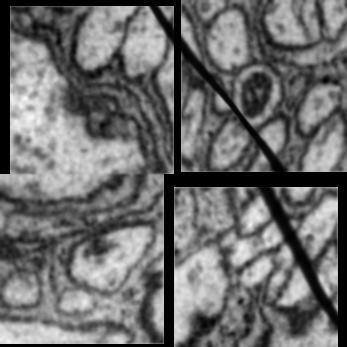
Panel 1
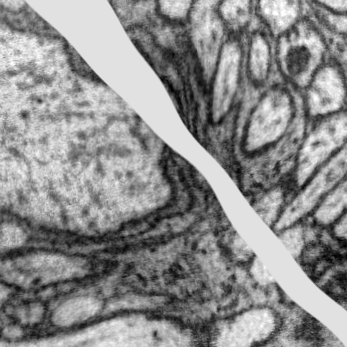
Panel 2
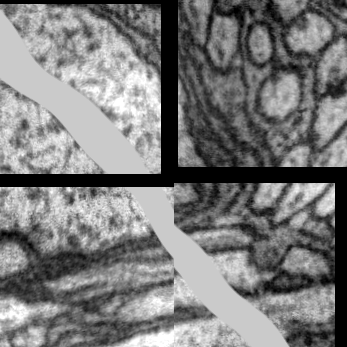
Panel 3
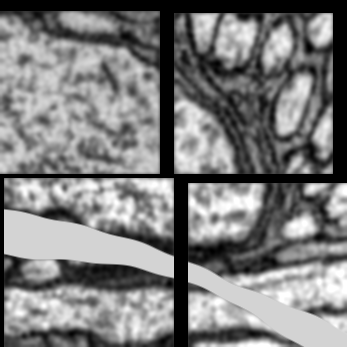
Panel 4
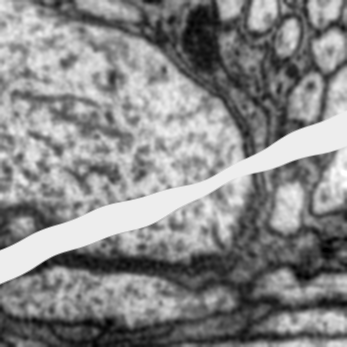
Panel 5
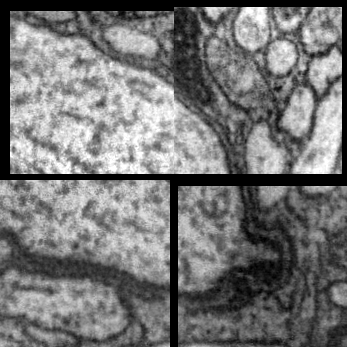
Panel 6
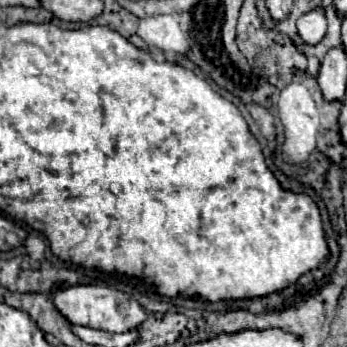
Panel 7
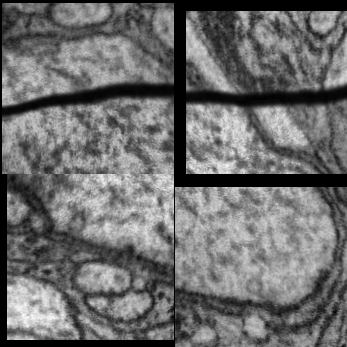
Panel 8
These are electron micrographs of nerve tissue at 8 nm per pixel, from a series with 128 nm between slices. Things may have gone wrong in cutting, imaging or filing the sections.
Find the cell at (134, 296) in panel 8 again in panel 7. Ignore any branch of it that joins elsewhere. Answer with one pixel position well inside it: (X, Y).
(115, 342)

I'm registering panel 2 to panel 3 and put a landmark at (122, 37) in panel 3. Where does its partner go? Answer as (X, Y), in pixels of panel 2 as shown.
(145, 26)

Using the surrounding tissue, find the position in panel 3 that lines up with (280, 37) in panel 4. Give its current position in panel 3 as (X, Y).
(274, 14)

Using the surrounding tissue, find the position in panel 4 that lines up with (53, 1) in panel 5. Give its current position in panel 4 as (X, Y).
(80, 27)

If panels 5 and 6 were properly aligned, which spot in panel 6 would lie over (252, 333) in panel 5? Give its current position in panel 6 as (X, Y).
(215, 340)

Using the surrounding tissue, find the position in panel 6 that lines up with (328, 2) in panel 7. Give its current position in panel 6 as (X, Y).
(306, 20)

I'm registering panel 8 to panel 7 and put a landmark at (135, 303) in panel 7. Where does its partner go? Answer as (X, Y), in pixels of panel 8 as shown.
(132, 265)

